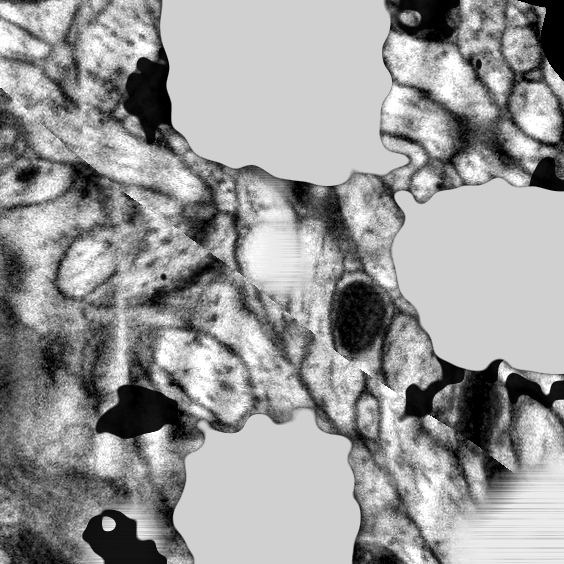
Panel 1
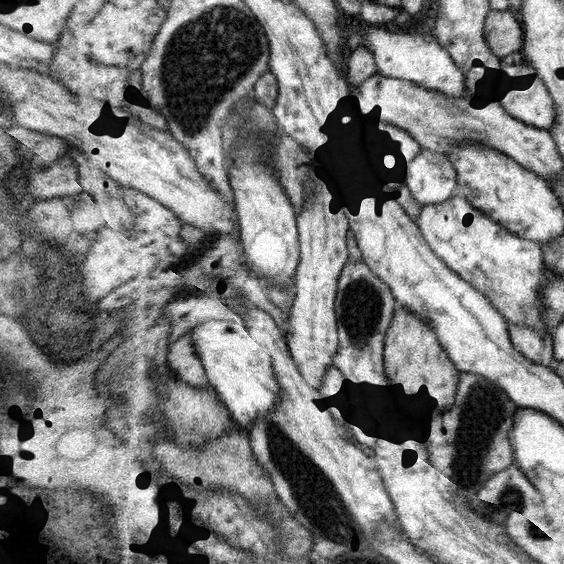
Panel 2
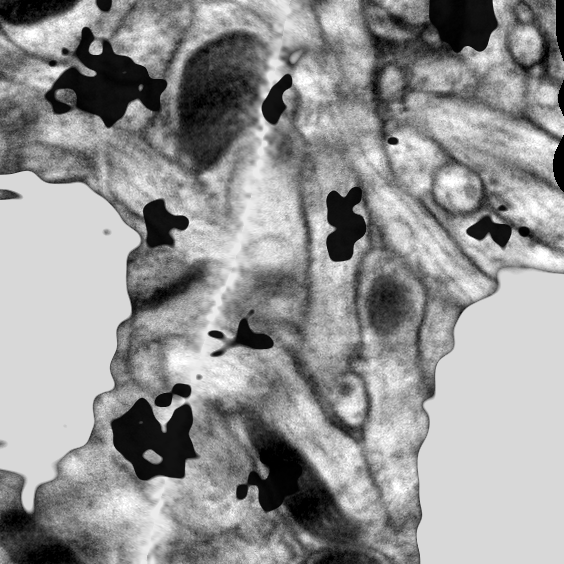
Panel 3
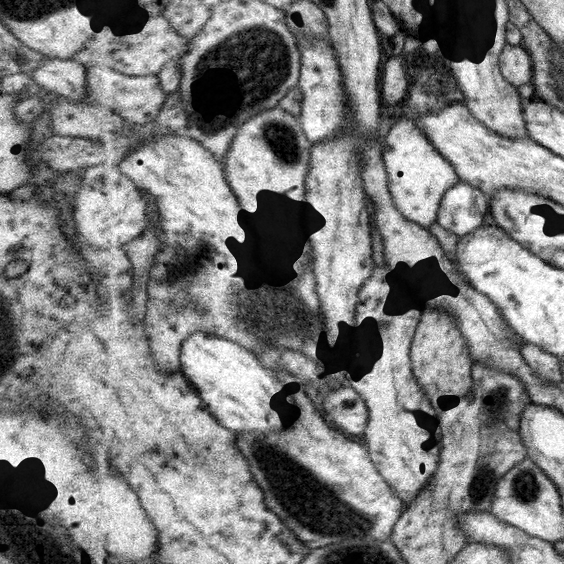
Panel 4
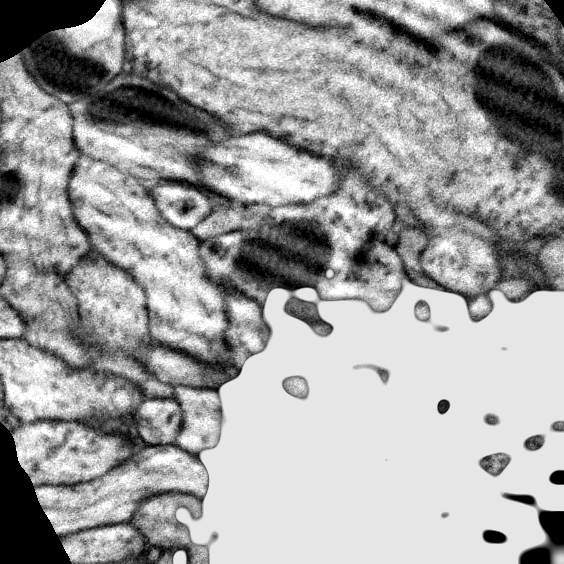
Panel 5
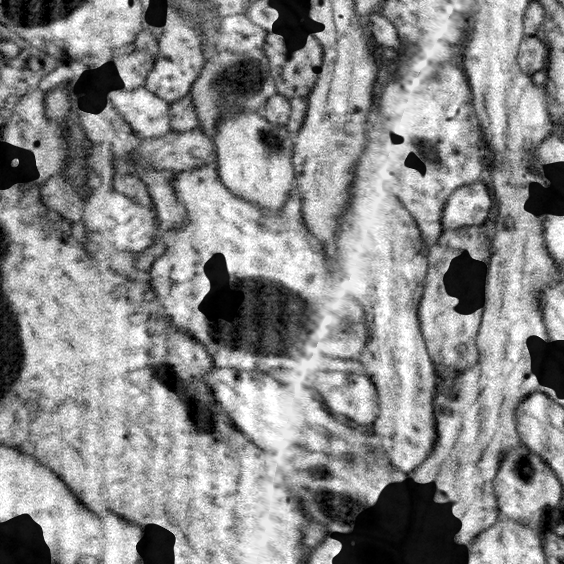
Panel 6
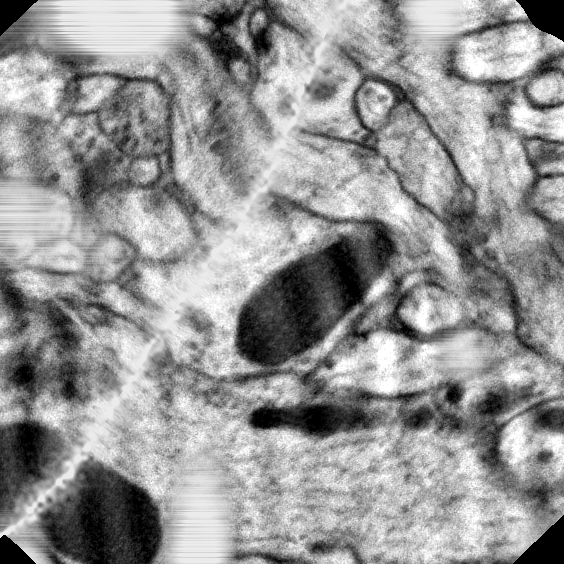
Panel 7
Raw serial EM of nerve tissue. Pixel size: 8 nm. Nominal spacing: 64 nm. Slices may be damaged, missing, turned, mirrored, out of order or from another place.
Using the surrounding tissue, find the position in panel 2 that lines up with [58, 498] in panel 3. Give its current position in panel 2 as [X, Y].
[69, 508]

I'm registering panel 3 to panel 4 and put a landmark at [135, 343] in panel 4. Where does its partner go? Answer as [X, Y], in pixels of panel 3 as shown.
[123, 358]

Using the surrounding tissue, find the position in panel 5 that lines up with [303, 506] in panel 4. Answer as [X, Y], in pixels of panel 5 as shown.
[150, 103]

